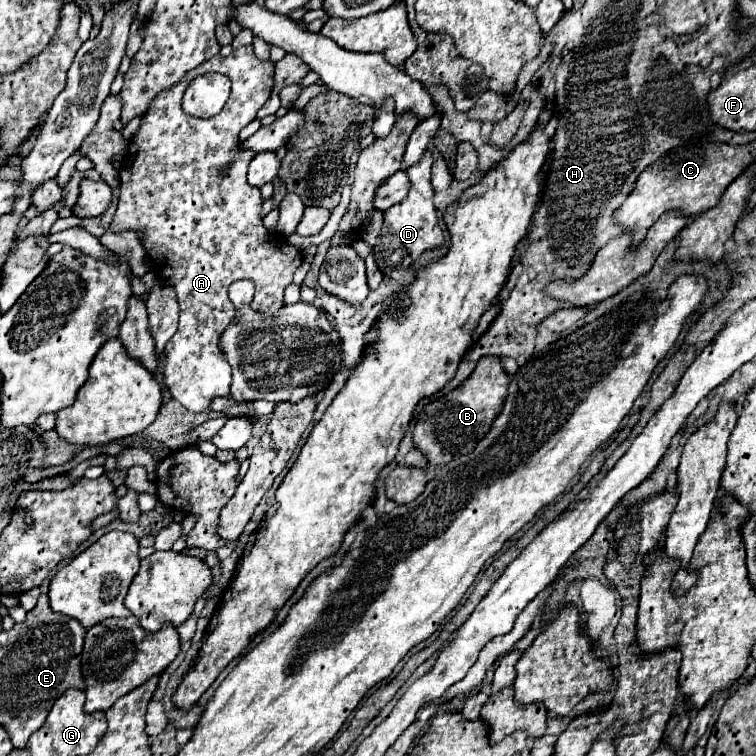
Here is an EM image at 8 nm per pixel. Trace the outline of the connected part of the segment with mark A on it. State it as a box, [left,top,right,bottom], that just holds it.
[112,46,302,412]

